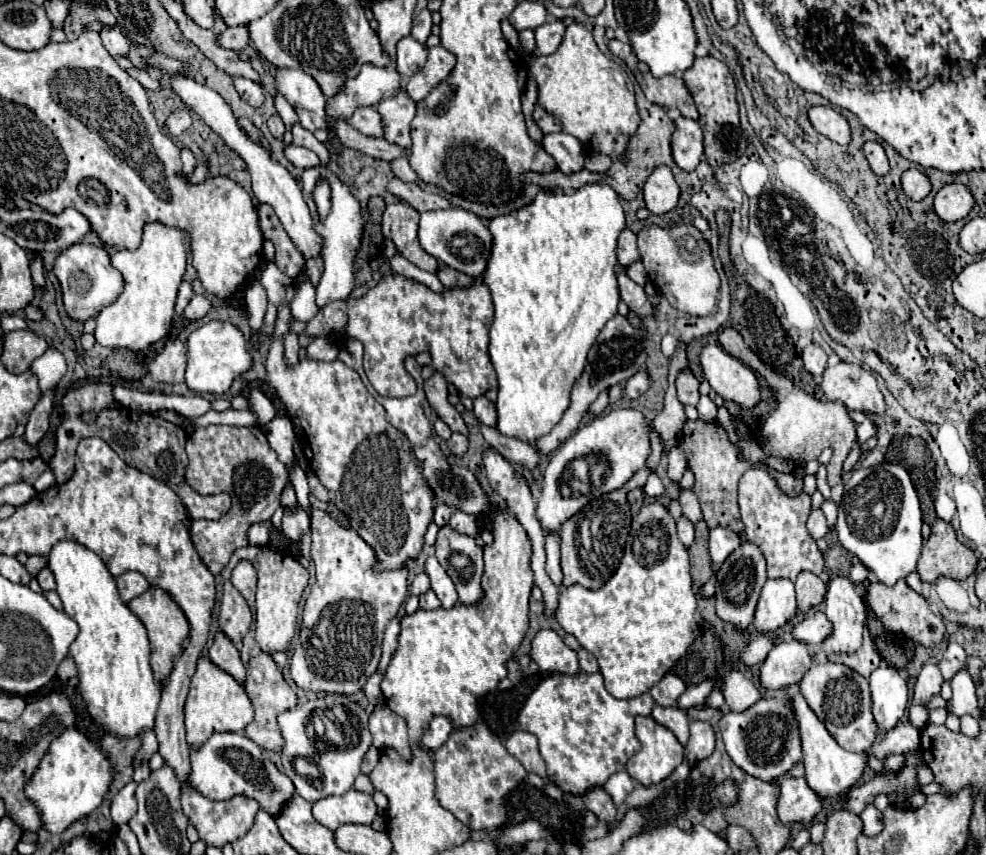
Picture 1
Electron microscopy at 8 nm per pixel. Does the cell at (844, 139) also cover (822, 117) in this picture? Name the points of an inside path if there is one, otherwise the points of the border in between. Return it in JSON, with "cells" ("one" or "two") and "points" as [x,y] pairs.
{"cells":"one","points":[[833,127]]}

